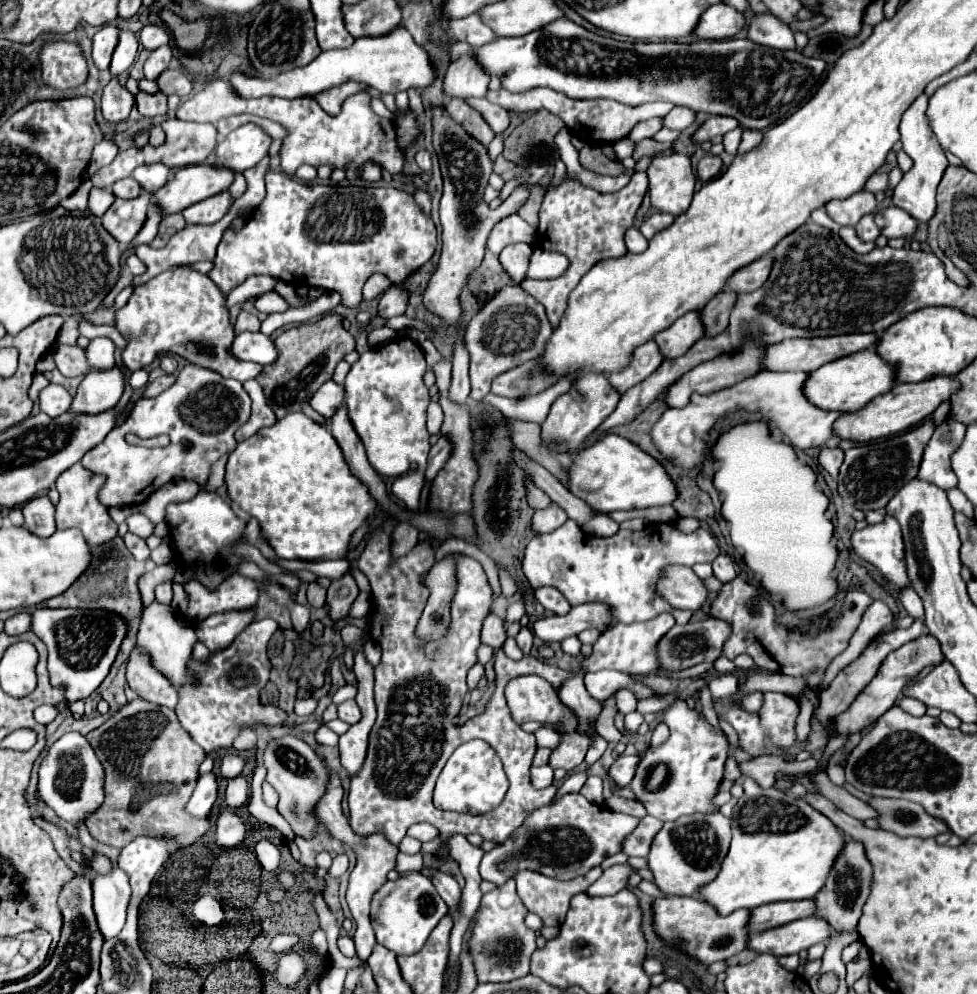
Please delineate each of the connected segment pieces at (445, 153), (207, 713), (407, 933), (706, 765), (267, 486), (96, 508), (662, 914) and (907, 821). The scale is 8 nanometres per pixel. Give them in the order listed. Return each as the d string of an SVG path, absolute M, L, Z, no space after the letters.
M434 107L434 149L440 157L440 169L444 177L444 195L440 199L440 223L442 223L442 253L434 275L424 291L424 307L442 319L444 325L454 325L460 317L460 291L472 271L478 269L486 251L486 239L492 227L510 215L510 211L494 211L482 199L484 187L492 173L492 161L488 149L478 145L444 107Z
M272 619L254 621L236 637L236 641L242 641L240 645L232 643L226 649L210 653L206 663L196 661L194 657L190 659L188 669L194 673L194 683L180 687L176 711L182 727L206 753L232 747L232 741L243 729L280 725L286 720L287 713L280 706L262 704L258 699L258 693L268 683L270 675L266 645L276 629L278 623Z
M418 871L406 873L398 881L388 881L382 885L382 889L374 895L372 925L376 931L376 941L396 955L414 955L424 947L430 931L446 913L448 907L434 889L432 881Z
M676 699L664 709L660 719L670 727L670 737L658 747L648 747L646 755L640 759L630 783L636 799L646 807L648 815L660 821L676 821L682 815L708 815L718 811L712 799L718 793L724 775L724 761L728 757L728 739L724 731L714 729L702 713L688 707L682 699Z
M290 413L290 415L286 415L284 419L276 421L272 427L262 427L262 429L260 429L258 433L254 433L250 439L238 443L236 449L230 453L230 457L227 459L225 470L225 484L228 497L230 497L232 501L236 501L242 511L246 511L248 515L252 515L252 517L258 519L262 537L264 537L266 543L276 551L276 555L278 555L278 557L284 557L284 559L302 559L302 561L340 559L340 557L346 555L346 551L348 551L348 539L350 539L350 535L364 523L364 519L366 519L370 513L376 511L376 501L370 497L366 485L350 473L350 469L348 469L348 465L346 465L346 461L344 461L344 457L342 457L342 451L340 451L336 439L332 437L332 433L330 433L324 425L318 425L316 421L312 421L310 417L306 417L304 413Z
M76 463L70 469L62 471L60 477L56 479L56 489L60 493L60 501L56 505L58 529L72 529L72 527L80 529L84 533L86 541L92 547L110 543L110 541L114 541L118 537L118 525L108 515L108 507L102 505L100 499L98 499L98 493L100 493L104 483L106 483L106 477L84 469L80 463Z
M666 897L656 899L654 903L654 927L658 935L686 951L688 955L696 957L698 961L710 965L716 961L726 961L732 955L738 955L748 945L748 921L750 909L738 909L726 917L722 917L708 901L700 897Z
M874 797L870 805L882 813L882 817L878 817L880 827L900 837L936 837L948 831L942 821L934 821L934 817L930 817L918 803Z

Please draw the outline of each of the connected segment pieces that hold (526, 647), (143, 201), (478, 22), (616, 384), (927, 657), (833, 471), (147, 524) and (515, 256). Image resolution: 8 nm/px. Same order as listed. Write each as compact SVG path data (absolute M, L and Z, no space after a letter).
M522 627L520 633L516 635L516 641L518 641L518 647L524 651L524 655L530 653L532 649L532 641L534 641L534 633L528 629L528 627Z
M142 193L140 197L128 201L116 199L112 207L104 213L102 223L118 239L118 243L126 247L142 229L150 203L152 203L150 193Z
M476 11L468 17L462 17L462 19L452 19L450 33L454 33L454 37L458 37L458 41L478 45L478 47L498 39L498 35L482 21L480 11Z
M650 341L644 347L636 349L634 361L632 361L632 365L628 369L624 369L622 373L608 375L608 381L618 393L624 393L630 387L634 387L636 383L650 377L660 367L660 363L662 363L660 349L658 349L658 345L654 341Z
M930 633L920 635L918 639L908 641L900 649L892 651L882 661L882 665L880 665L876 677L870 681L870 685L858 695L858 701L854 701L854 705L850 705L850 709L842 717L838 717L838 721L834 721L834 733L852 735L852 733L862 731L868 725L872 725L878 717L882 717L888 709L892 709L896 705L896 699L898 699L898 695L902 693L902 689L904 689L904 685L908 681L912 681L924 667L928 667L928 665L940 665L942 659L944 659L944 653L940 649L940 643Z
M822 447L818 461L820 461L820 465L836 479L838 477L838 469L840 469L840 465L844 463L844 451L842 451L840 447L834 447L834 449Z
M130 515L130 517L126 519L126 523L128 523L130 531L132 531L134 535L142 537L142 539L150 537L150 535L154 533L154 527L156 527L156 525L154 525L148 517L144 517L144 515Z
M514 243L500 253L500 263L508 271L508 275L514 279L514 283L520 283L526 279L532 253L534 253L532 243Z

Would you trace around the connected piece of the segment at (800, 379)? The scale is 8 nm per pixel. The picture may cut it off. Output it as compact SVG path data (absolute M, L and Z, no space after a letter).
M762 371L758 373L758 377L748 377L746 381L740 381L738 385L732 385L730 389L722 389L718 393L712 395L694 395L690 405L682 407L682 409L668 409L660 421L652 427L652 439L658 447L658 451L672 459L676 465L684 467L684 469L694 469L702 465L704 459L704 435L708 441L708 431L712 429L712 425L720 419L726 417L728 413L736 411L736 409L746 409L746 411L760 411L760 415L776 429L780 429L784 433L784 437L798 449L810 449L810 447L822 447L826 445L832 437L834 437L834 423L836 419L842 415L840 411L828 411L828 409L820 409L814 403L810 403L804 395L804 383L810 377L810 373L794 373L794 371Z

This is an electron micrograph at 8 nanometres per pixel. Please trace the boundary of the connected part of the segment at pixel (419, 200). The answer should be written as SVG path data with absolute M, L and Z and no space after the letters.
M426 187L419 189L416 188L413 194L415 202L422 208L425 215L430 215L432 209L432 195Z

